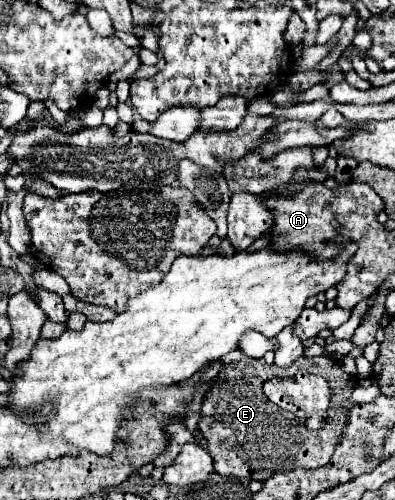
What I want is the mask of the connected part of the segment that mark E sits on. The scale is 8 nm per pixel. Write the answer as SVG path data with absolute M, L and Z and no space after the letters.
M320 355L312 359L300 357L296 359L296 363L292 363L292 367L288 367L288 373L296 373L296 369L304 369L324 377L332 391L328 423L320 431L308 431L300 421L296 421L292 413L276 407L266 399L262 391L264 381L260 381L260 377L254 377L254 371L262 371L262 369L278 371L280 367L266 365L264 359L250 359L250 357L242 357L240 361L224 365L222 371L212 381L208 393L204 395L198 429L208 441L208 453L214 459L214 469L220 475L228 475L228 477L264 481L268 479L268 475L274 473L324 467L330 461L336 443L346 429L348 413L352 409L350 395L358 379L342 371L338 361L334 361L328 355Z

